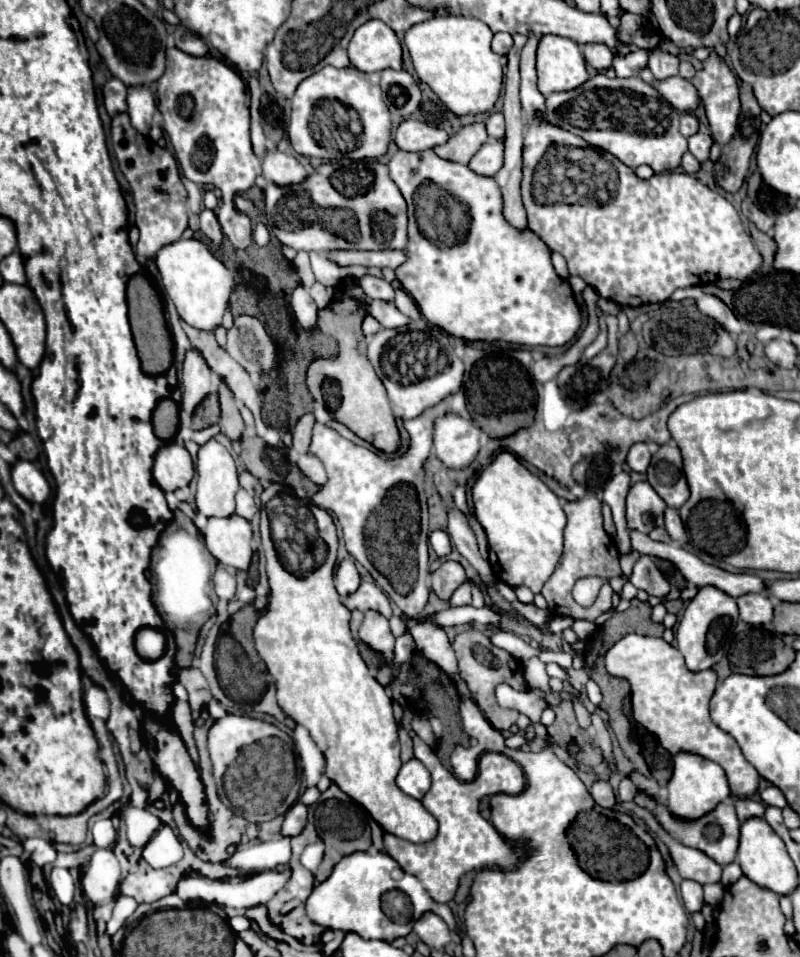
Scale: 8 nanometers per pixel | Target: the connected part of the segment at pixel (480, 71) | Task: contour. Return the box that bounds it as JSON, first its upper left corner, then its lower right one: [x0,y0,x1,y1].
[404,15,502,115]

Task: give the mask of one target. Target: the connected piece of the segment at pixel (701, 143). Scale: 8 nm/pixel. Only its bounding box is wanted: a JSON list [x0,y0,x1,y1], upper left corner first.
[688,131,712,161]

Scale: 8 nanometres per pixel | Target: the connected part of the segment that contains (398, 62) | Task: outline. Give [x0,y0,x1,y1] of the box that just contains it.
[348,19,402,71]

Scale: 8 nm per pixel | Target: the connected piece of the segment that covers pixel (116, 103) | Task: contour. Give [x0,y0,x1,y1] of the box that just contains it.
[104,77,126,117]

